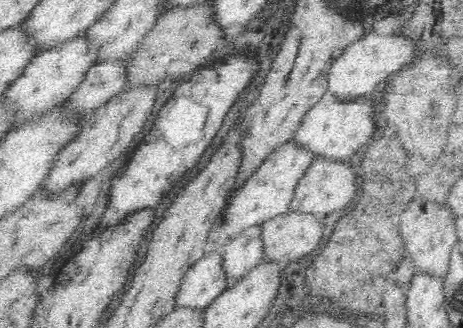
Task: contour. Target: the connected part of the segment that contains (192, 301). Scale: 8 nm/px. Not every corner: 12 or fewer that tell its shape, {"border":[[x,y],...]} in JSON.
{"border":[[220,251],[187,269],[176,308],[204,309],[230,285]]}

